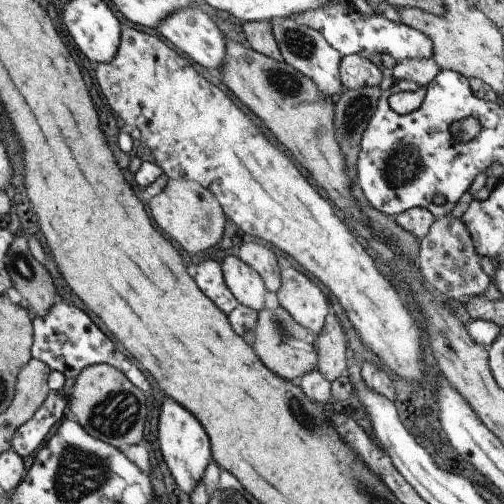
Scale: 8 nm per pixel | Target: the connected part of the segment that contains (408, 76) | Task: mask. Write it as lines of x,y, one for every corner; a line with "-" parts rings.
402,59
396,61
389,73
396,82
408,81
427,86
440,72
438,64
432,59

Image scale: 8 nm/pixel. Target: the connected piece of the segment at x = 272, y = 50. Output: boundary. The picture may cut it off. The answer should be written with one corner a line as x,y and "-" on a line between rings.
245,21
243,31
250,48
275,61
284,62
269,21

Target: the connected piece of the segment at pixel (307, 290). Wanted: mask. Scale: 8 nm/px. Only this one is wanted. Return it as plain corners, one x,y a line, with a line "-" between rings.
281,261
281,285
276,293
280,306
284,307
298,324
315,335
320,334
326,315
331,310
330,302
326,302
328,299
324,296
324,292
308,276
291,267
285,261

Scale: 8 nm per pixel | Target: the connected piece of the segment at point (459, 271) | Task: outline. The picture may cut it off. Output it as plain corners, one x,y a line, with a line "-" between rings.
450,216
438,218
428,234
419,244
419,269
432,291
442,297
462,301
465,298
479,297
493,282
482,269
480,257
475,251
470,233
460,219

